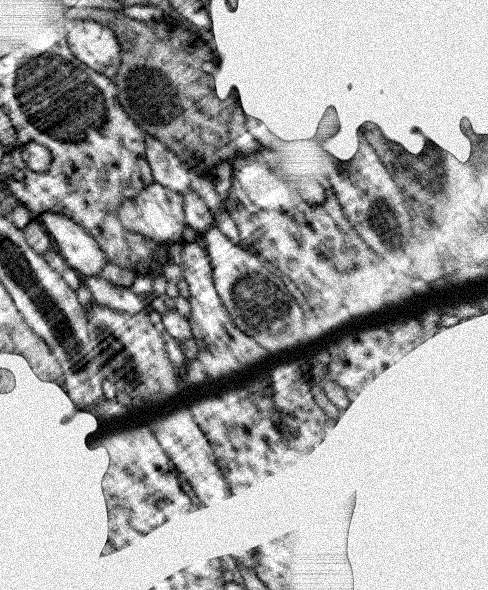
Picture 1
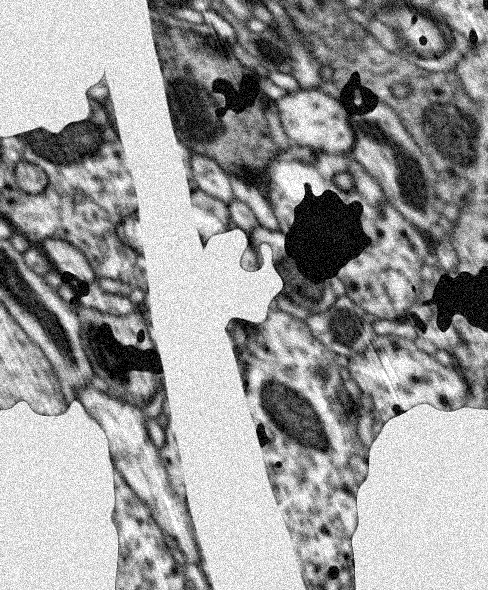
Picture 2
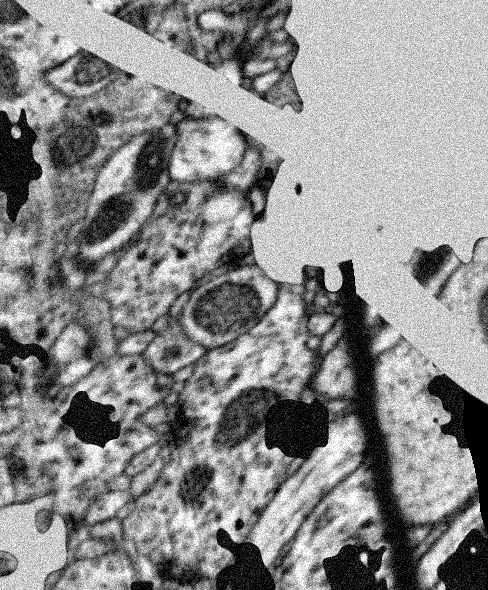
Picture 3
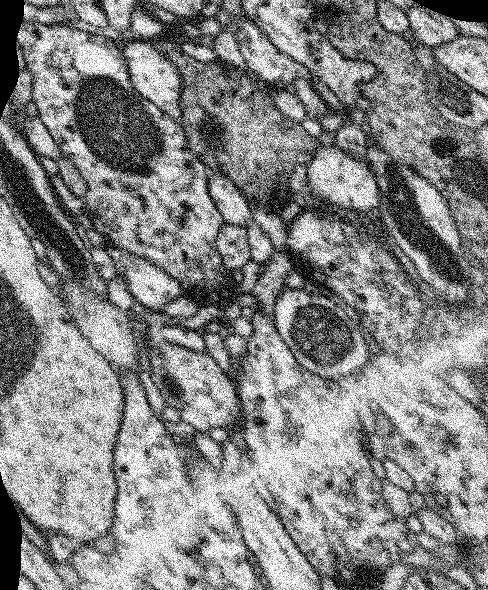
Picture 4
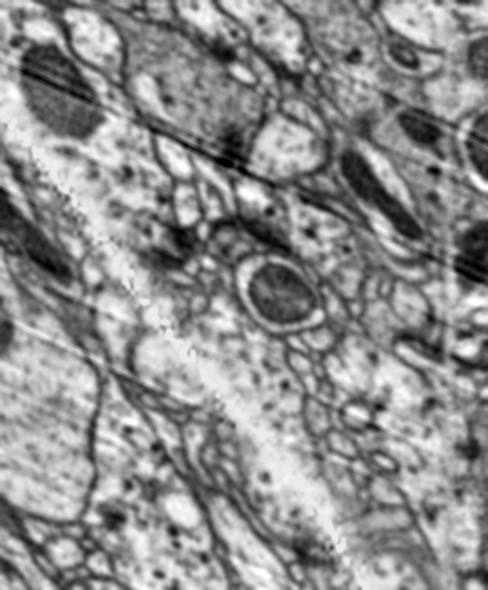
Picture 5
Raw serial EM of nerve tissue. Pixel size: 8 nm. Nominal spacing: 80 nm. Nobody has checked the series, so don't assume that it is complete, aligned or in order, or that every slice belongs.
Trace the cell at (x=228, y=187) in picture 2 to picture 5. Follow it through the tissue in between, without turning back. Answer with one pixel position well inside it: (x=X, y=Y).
(x=175, y=157)

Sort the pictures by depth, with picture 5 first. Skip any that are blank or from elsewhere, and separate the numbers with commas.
5, 4, 3, 1, 2

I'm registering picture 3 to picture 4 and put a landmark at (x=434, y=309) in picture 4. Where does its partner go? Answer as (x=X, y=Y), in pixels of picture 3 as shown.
(x=105, y=278)

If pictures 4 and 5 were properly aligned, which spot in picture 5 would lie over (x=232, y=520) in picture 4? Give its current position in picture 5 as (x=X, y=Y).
(x=196, y=515)

